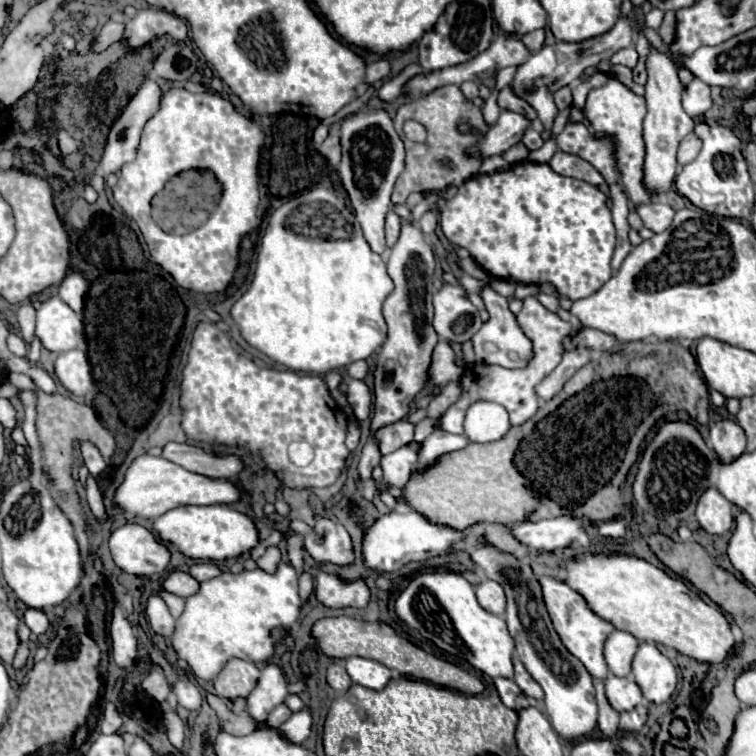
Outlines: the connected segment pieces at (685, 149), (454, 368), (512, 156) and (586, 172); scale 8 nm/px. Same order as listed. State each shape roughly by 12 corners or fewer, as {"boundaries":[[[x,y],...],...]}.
{"boundaries":[[[692,131],[682,139],[678,163],[686,165],[702,149],[702,139]],[[446,339],[434,349],[430,377],[434,385],[460,381],[464,367],[456,363]],[[522,143],[508,149],[502,157],[514,165],[528,159]],[[556,151],[548,163],[556,173],[604,185],[604,177],[578,155]]]}

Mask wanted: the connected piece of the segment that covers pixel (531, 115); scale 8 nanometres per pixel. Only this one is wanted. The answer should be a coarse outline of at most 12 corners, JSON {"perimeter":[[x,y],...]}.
{"perimeter":[[510,87],[498,93],[498,107],[524,115],[530,123],[538,121],[538,113]]}

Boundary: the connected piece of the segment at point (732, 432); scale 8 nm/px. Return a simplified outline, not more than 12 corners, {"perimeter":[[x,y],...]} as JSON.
{"perimeter":[[734,421],[710,425],[710,445],[722,463],[746,449],[744,429]]}

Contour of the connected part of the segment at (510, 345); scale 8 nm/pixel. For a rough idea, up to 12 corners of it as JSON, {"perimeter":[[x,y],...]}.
{"perimeter":[[482,291],[488,321],[474,363],[524,369],[534,357],[508,299]]}

